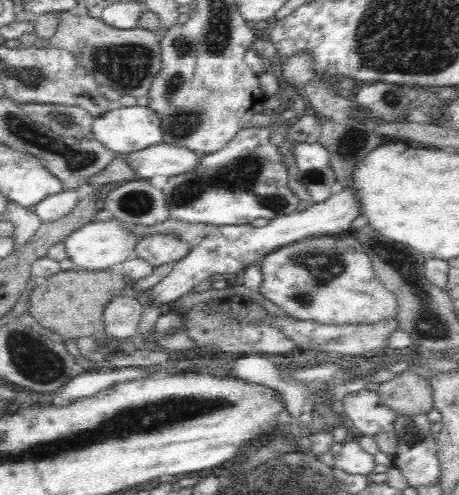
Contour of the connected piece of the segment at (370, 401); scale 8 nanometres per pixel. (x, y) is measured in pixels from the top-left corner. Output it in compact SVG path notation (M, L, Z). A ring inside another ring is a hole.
M364 388L341 399L345 419L350 420L359 436L376 435L389 429L395 413L384 403L376 389Z

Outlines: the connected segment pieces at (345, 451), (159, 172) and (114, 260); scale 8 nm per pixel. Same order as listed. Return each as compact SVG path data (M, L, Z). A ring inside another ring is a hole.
M357 440L343 442L342 448L334 458L334 470L342 470L347 474L367 476L373 472L375 458L365 452Z
M164 142L144 150L125 155L139 179L148 180L153 176L180 176L196 170L200 154L186 147L172 146Z
M106 217L100 221L82 225L63 240L64 255L72 261L70 271L106 271L114 264L124 263L136 258L136 237L114 218Z

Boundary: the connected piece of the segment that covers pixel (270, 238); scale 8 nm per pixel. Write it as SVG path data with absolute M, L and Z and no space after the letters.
M346 187L335 192L325 202L314 203L314 206L300 212L278 216L262 227L254 227L250 223L213 227L207 237L204 237L182 260L173 265L167 277L161 278L159 283L150 288L149 305L159 308L165 304L172 305L180 296L204 287L212 274L240 276L246 267L260 265L264 257L276 252L276 249L300 242L305 238L350 233L352 221L356 216L358 216L358 206L355 192Z

